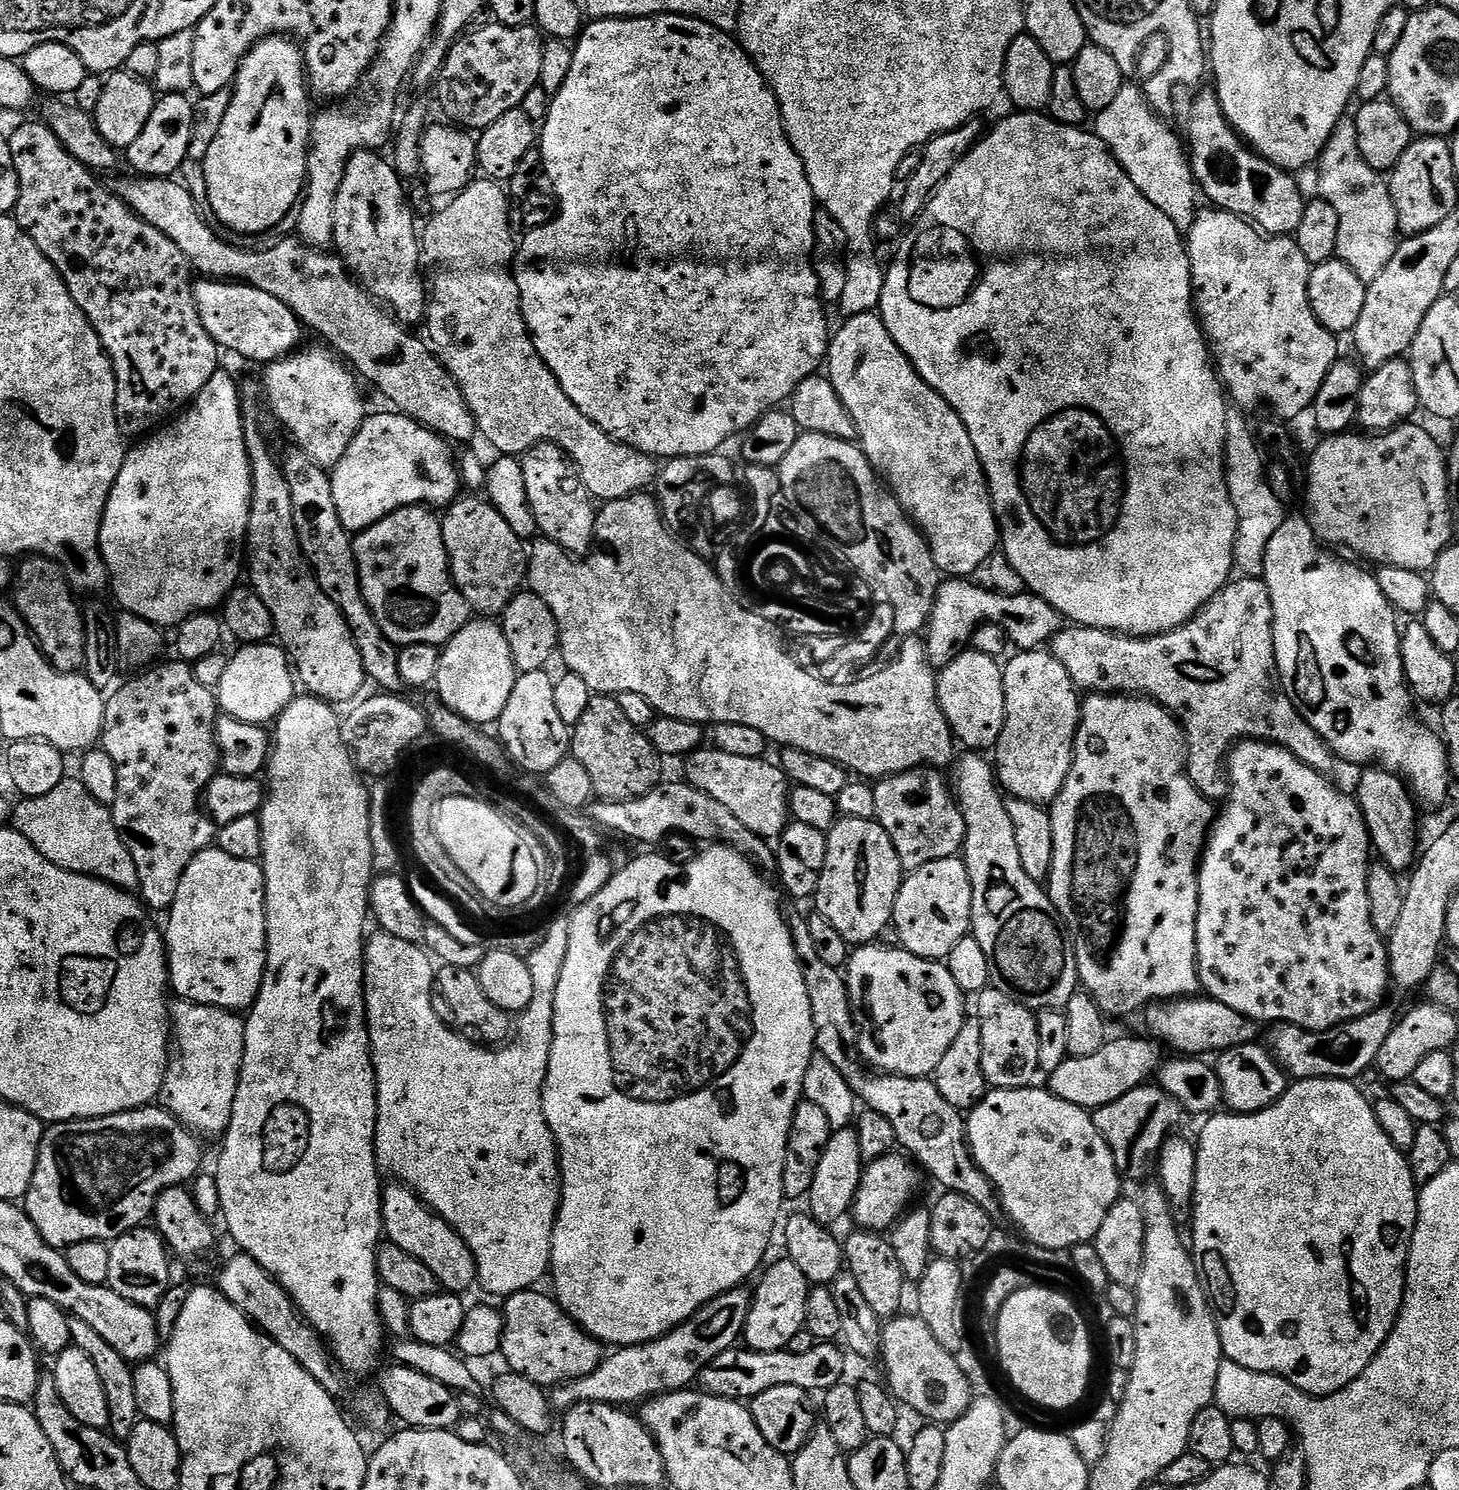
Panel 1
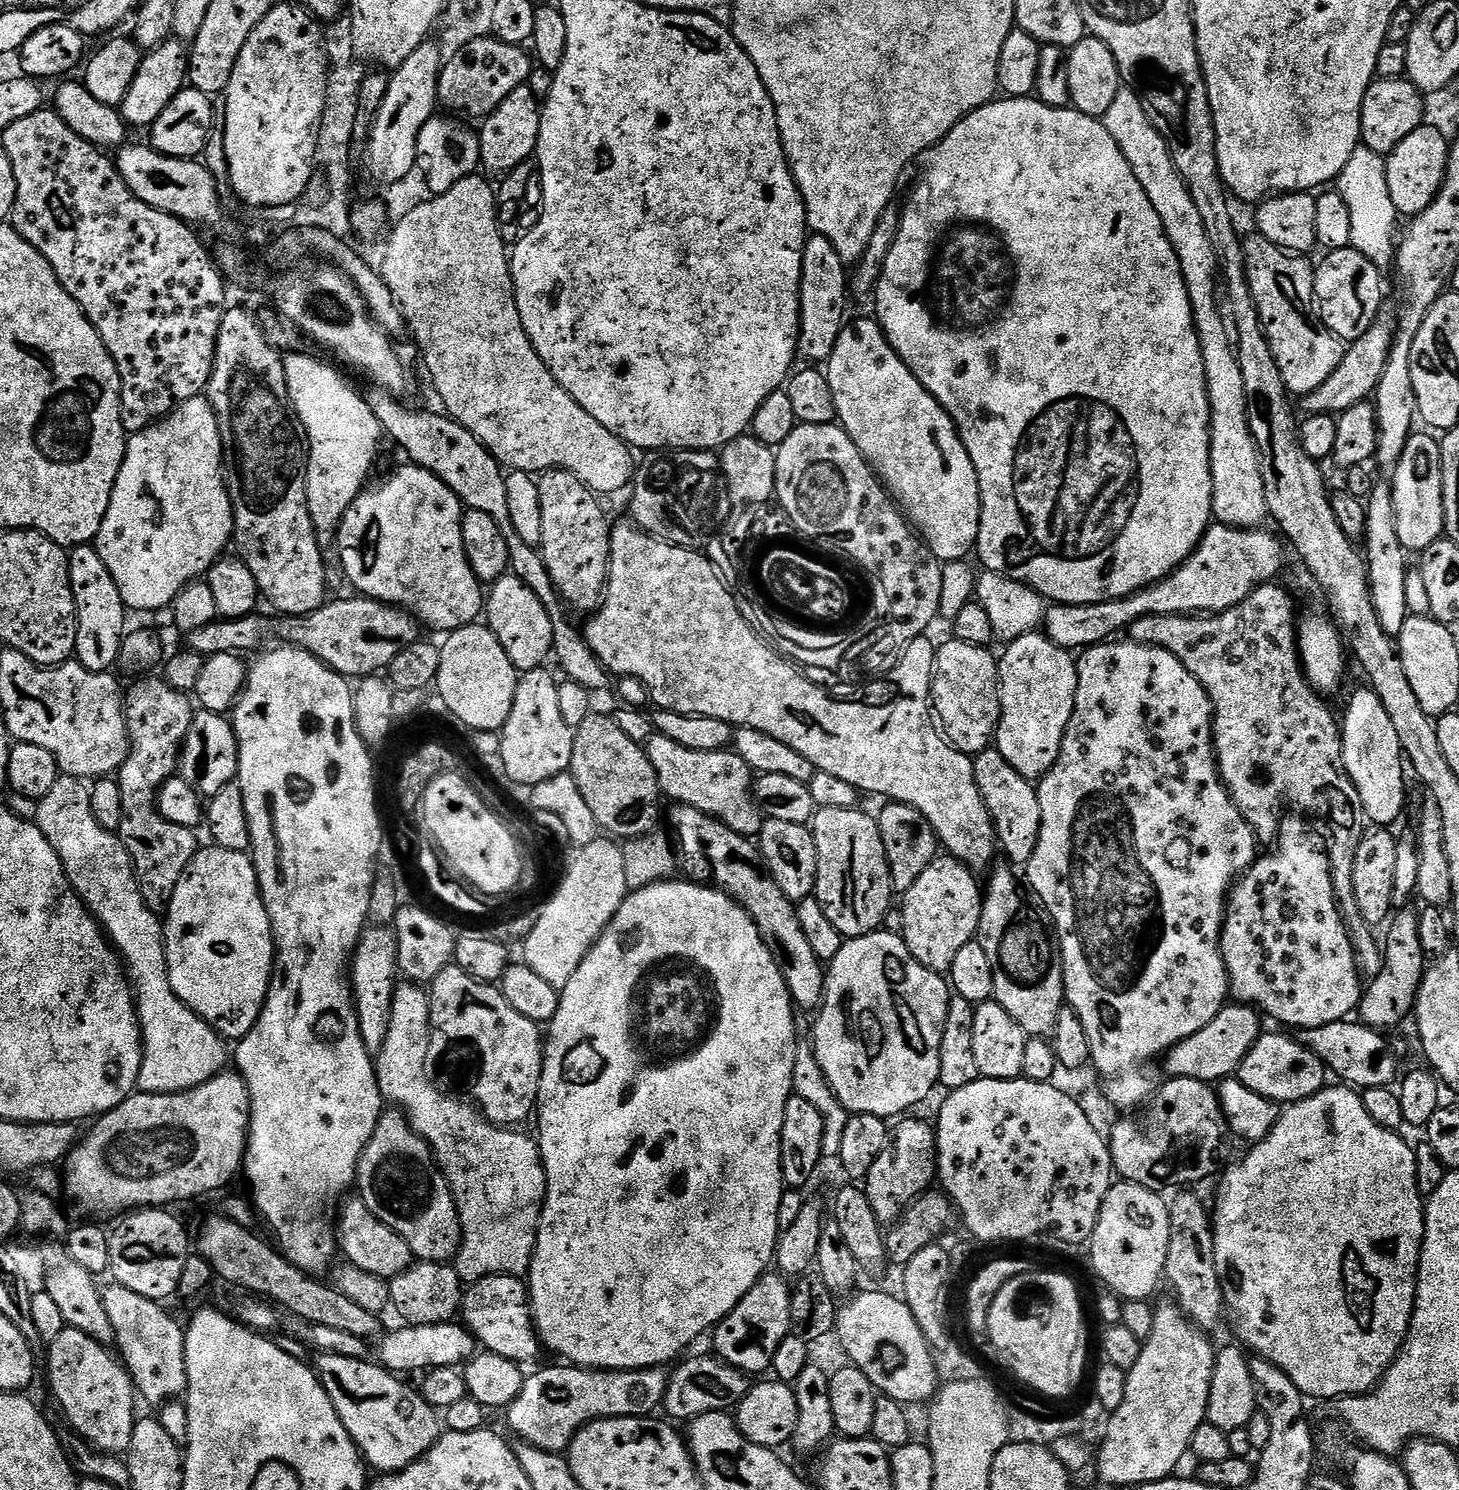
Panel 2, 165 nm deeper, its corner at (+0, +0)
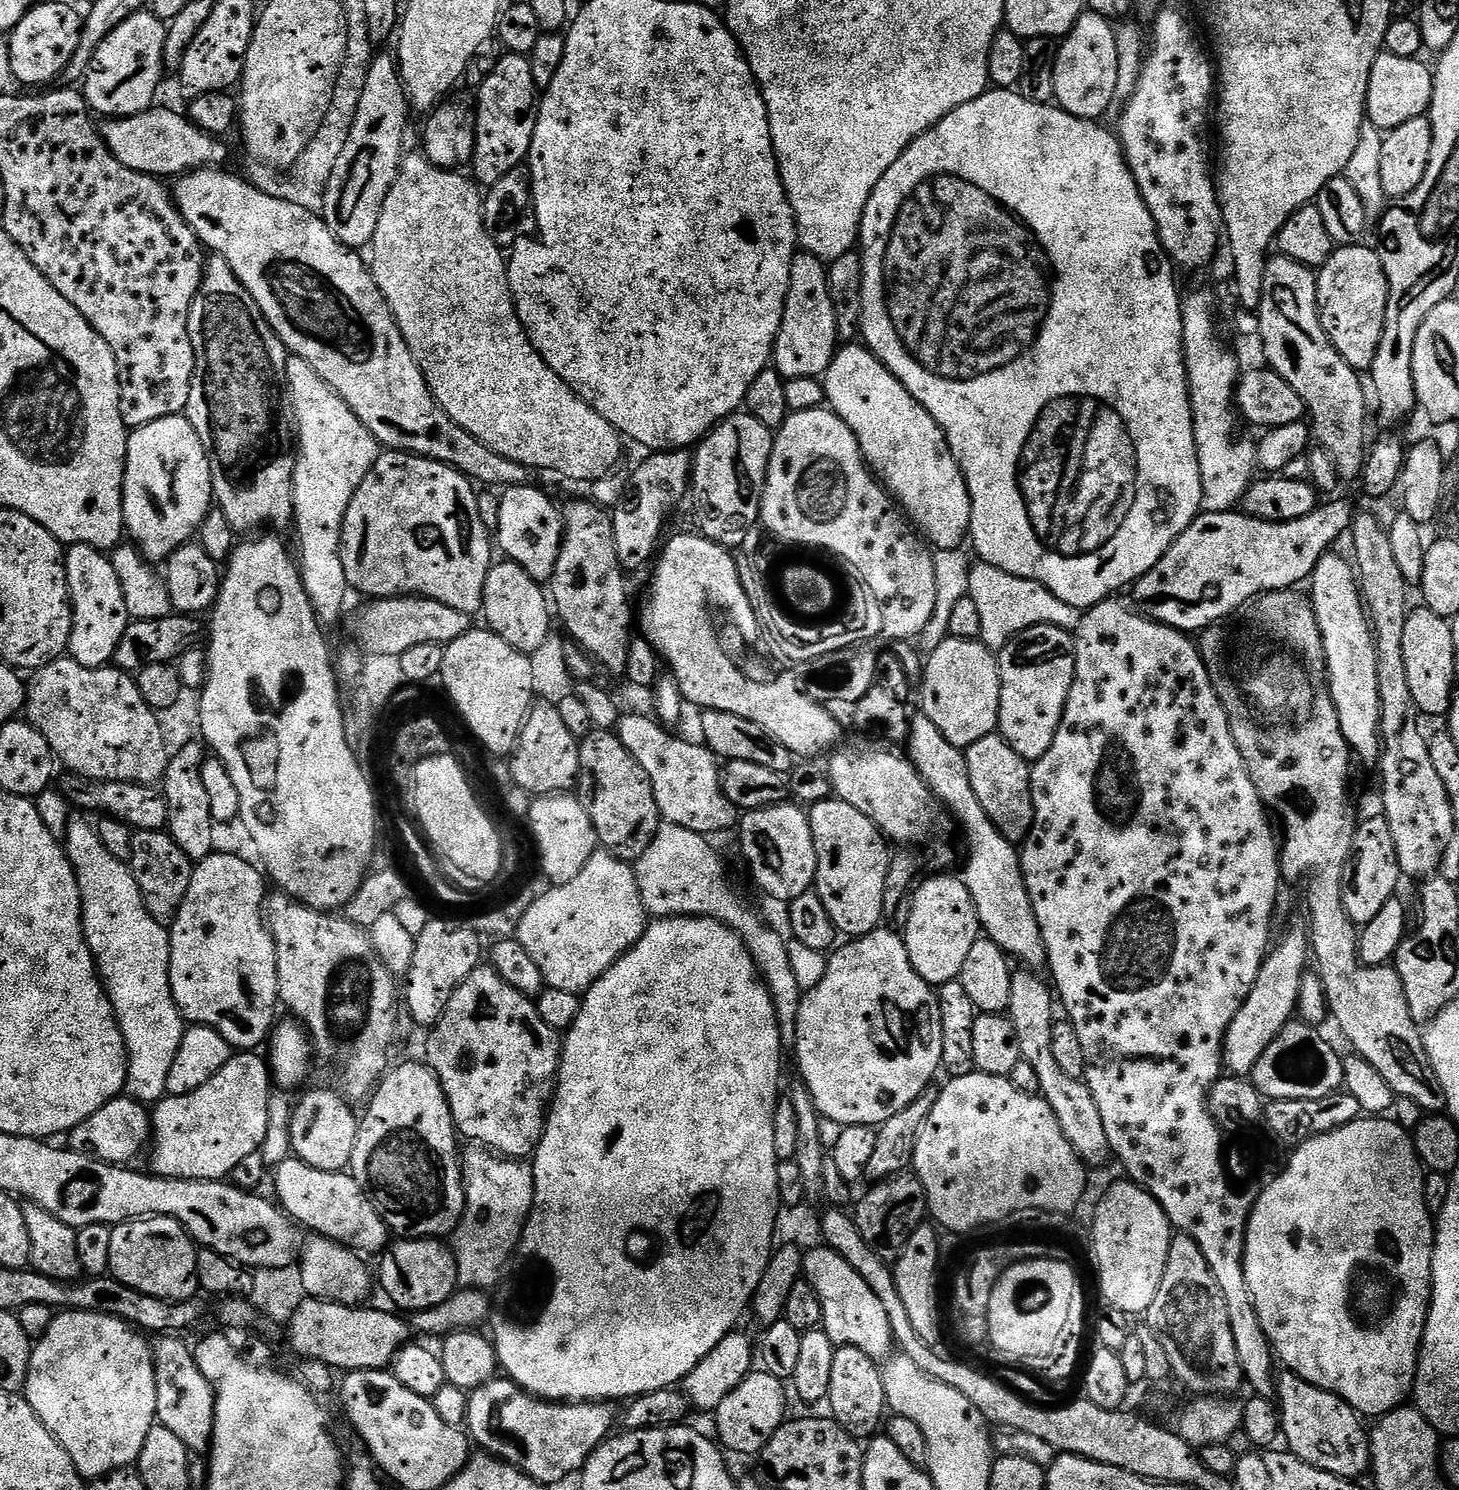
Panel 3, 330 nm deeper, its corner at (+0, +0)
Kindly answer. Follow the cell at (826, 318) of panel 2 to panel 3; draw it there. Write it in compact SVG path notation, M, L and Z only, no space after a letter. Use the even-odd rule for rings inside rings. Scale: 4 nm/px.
M797 251L790 266L790 290L780 334L776 339L774 367L785 380L820 378L838 351L836 315L828 285L829 265L814 254Z

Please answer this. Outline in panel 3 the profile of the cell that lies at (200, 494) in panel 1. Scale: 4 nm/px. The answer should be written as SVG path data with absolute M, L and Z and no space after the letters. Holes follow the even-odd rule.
M181 414L171 416L170 418L158 418L158 422L150 422L146 426L135 429L128 438L128 461L124 467L124 527L127 535L130 537L131 543L139 547L149 562L167 561L169 557L180 549L184 544L189 543L199 533L204 525L204 520L208 513L213 511L214 497L212 494L212 471L210 470L210 462L208 461L208 450L204 447L202 438L198 438L198 434L194 430L194 426L190 426L187 415Z

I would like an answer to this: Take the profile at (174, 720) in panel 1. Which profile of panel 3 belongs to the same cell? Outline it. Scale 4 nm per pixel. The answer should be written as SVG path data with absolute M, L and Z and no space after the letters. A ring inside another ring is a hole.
M133 831L130 867L150 918L154 918L154 922L159 924L171 926L186 898L186 890L190 890L194 861L184 853L182 846L178 846L178 842L174 842L174 838L167 831Z

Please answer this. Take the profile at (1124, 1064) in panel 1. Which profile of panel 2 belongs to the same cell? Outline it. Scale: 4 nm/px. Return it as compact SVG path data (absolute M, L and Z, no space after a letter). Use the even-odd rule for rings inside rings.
M1227 1005L1215 1016L1210 1026L1198 1030L1190 1038L1178 1042L1163 1057L1162 1063L1168 1067L1169 1077L1181 1076L1194 1078L1210 1085L1223 1079L1229 1079L1239 1071L1246 1054L1252 1049L1254 1042L1262 1034L1261 1017L1249 1005Z

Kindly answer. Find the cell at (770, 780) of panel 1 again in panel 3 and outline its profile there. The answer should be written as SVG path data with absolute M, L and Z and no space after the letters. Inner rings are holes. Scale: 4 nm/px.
M624 714L618 725L622 746L634 754L638 766L642 766L650 778L661 817L677 826L703 834L735 829L738 810L724 790L721 761L703 743L691 744L668 732L671 731L651 715Z

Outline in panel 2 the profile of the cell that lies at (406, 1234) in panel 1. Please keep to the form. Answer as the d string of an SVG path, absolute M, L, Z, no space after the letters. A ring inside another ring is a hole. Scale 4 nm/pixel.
M388 1110L381 1115L370 1142L360 1155L355 1187L360 1188L359 1199L363 1200L370 1214L401 1236L417 1261L425 1264L455 1261L464 1243L464 1235L452 1191L436 1167L432 1149L412 1129L403 1112Z

